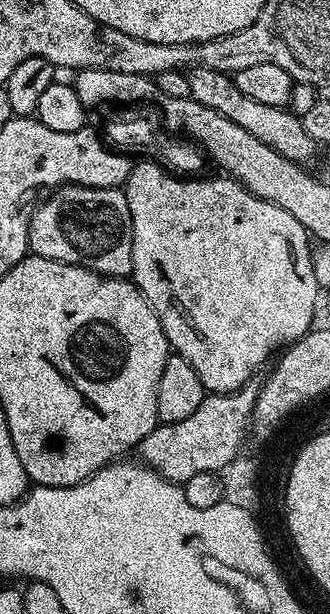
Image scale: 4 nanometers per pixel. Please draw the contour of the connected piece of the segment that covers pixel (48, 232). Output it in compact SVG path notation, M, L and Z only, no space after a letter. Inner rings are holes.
M73 185L60 186L50 191L35 207L27 244L34 257L89 268L93 272L104 274L107 278L127 278L133 264L133 228L126 193L119 188Z

